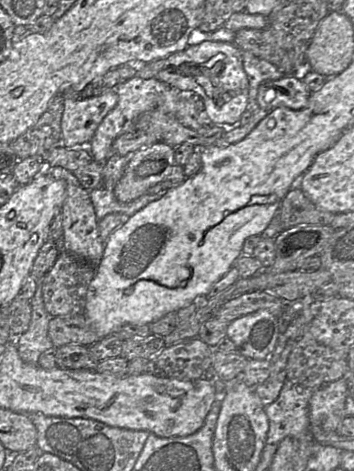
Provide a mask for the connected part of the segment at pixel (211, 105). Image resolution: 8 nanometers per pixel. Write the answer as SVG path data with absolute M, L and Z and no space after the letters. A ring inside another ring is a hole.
M204 41L200 44L189 45L183 51L173 53L164 59L146 63L137 72L137 76L143 79L155 78L169 86L182 91L192 91L199 95L203 100L207 117L210 122L216 125L234 127L240 122L248 107L249 81L243 67L242 51L230 42Z

